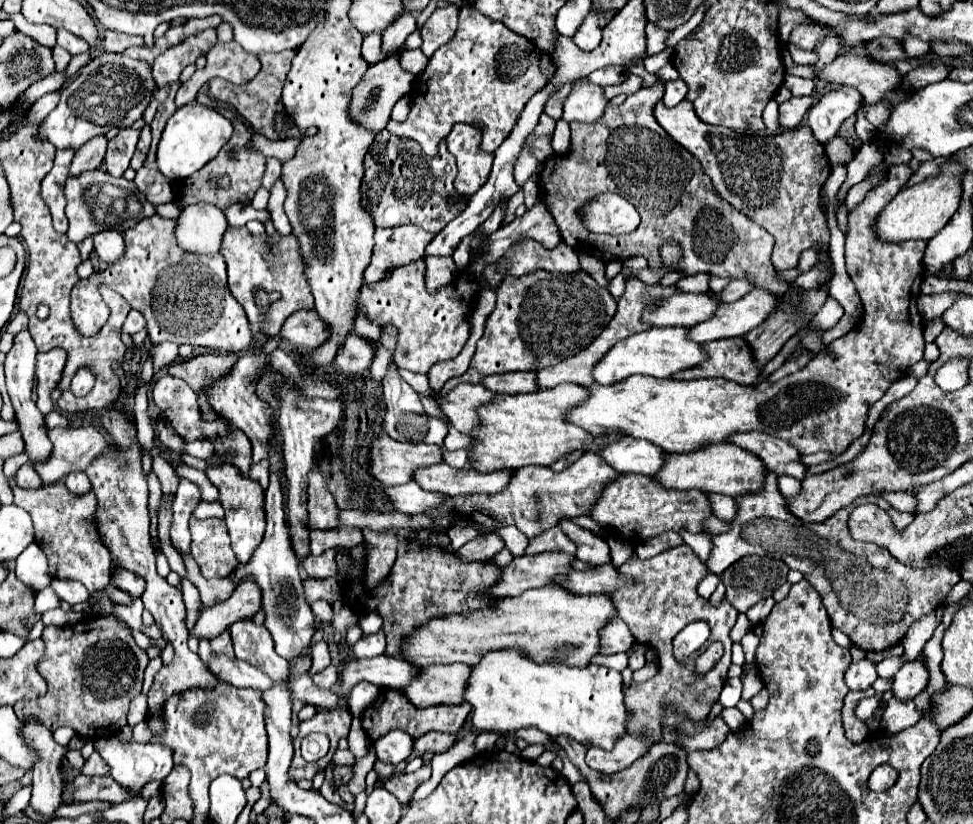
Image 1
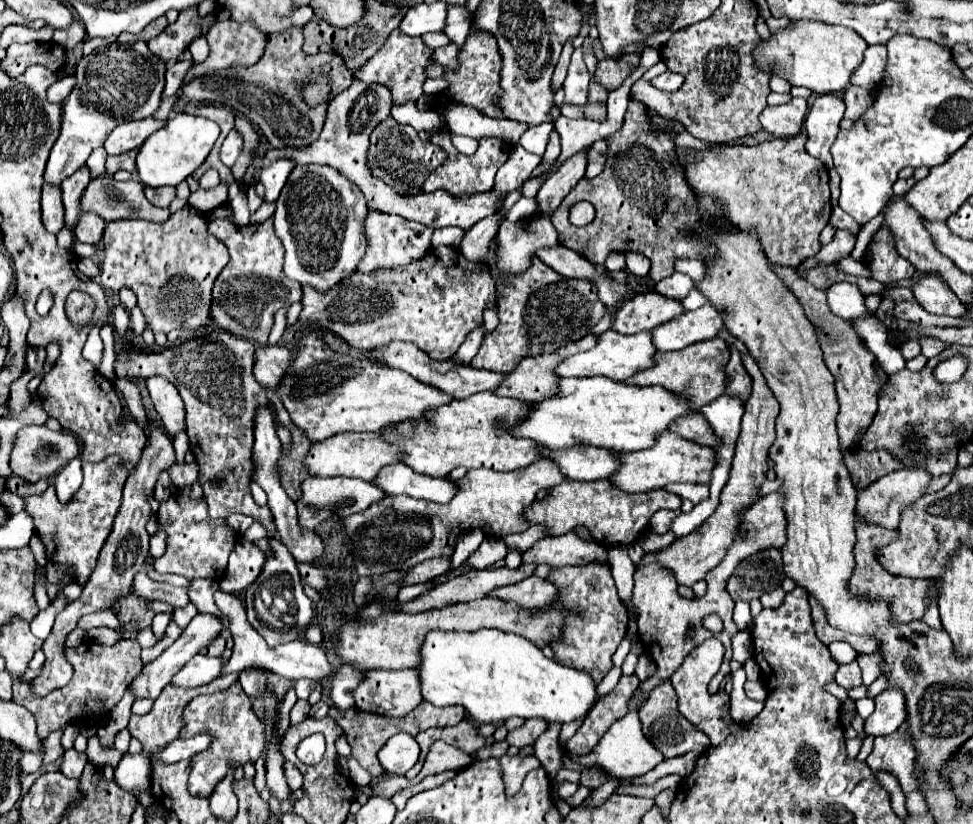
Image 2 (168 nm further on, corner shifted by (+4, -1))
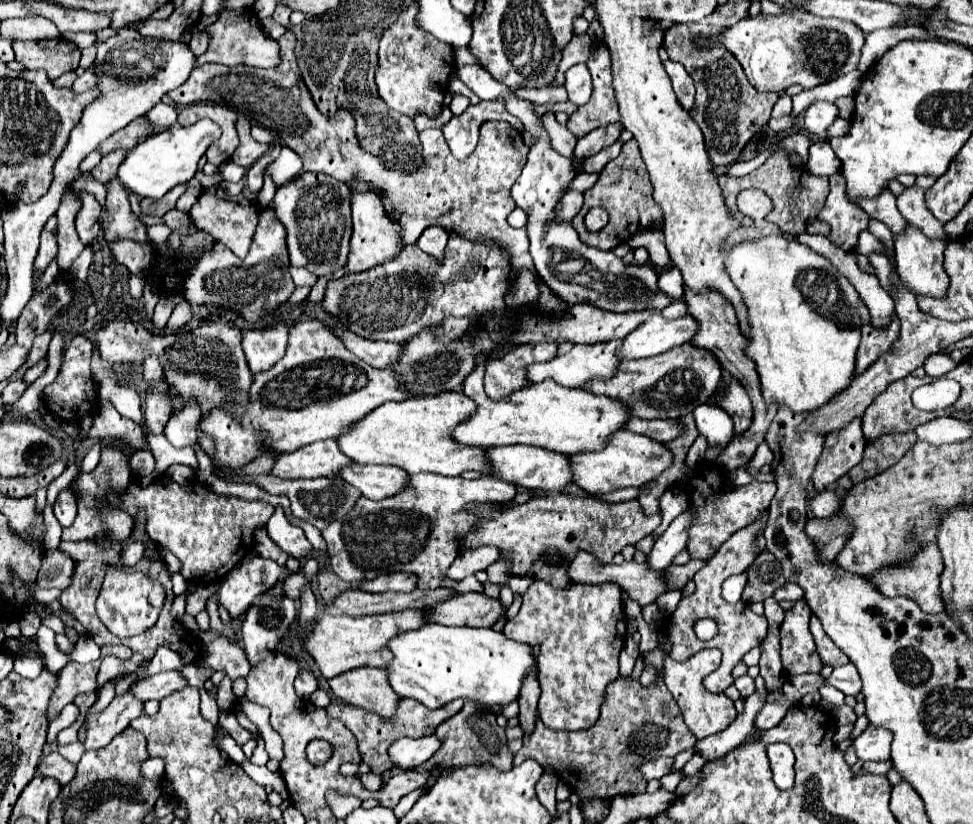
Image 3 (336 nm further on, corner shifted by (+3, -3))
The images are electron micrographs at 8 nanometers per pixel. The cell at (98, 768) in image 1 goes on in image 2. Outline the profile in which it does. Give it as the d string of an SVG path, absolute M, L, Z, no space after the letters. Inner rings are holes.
M75 748L67 750L63 754L63 764L61 764L61 772L67 776L67 778L79 778L83 774L83 768L87 766L89 758L87 754L81 754L77 752Z

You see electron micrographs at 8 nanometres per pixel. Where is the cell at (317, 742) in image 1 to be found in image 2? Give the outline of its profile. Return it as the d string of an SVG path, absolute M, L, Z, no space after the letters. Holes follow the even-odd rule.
M311 734L305 740L301 740L297 748L297 758L303 764L319 764L325 754L325 740L323 734Z

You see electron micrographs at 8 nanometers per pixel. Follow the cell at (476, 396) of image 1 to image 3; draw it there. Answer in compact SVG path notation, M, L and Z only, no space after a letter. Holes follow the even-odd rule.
M300 320L290 328L288 350L272 370L260 372L252 376L250 400L242 414L242 418L230 416L224 408L212 408L202 420L200 430L214 440L214 466L242 470L248 462L256 460L260 454L286 454L294 452L300 446L306 446L316 440L336 438L348 430L348 426L356 424L368 412L378 408L388 400L404 400L410 398L396 384L396 378L390 370L378 370L364 362L352 364L352 352L344 348L344 344L318 320Z

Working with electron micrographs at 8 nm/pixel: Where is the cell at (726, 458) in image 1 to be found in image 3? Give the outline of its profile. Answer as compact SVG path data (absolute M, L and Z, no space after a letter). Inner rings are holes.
M624 430L624 434L616 434L616 438L612 438L612 442L608 442L604 450L594 450L588 454L568 454L568 462L572 466L572 482L576 486L580 486L588 494L606 494L616 488L638 488L650 482L666 466L672 464L672 454L660 442Z

